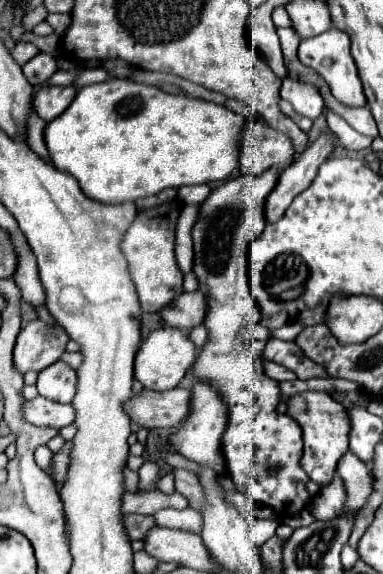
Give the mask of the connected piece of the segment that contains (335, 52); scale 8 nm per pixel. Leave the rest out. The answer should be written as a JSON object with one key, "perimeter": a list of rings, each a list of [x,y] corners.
{"perimeter":[[[330,28],[310,40],[302,40],[298,46],[298,58],[302,64],[316,70],[328,82],[330,92],[336,100],[340,100],[348,106],[364,106],[366,104],[366,96],[362,92],[362,82],[358,78],[356,64],[350,56],[350,36],[346,32]]]}

